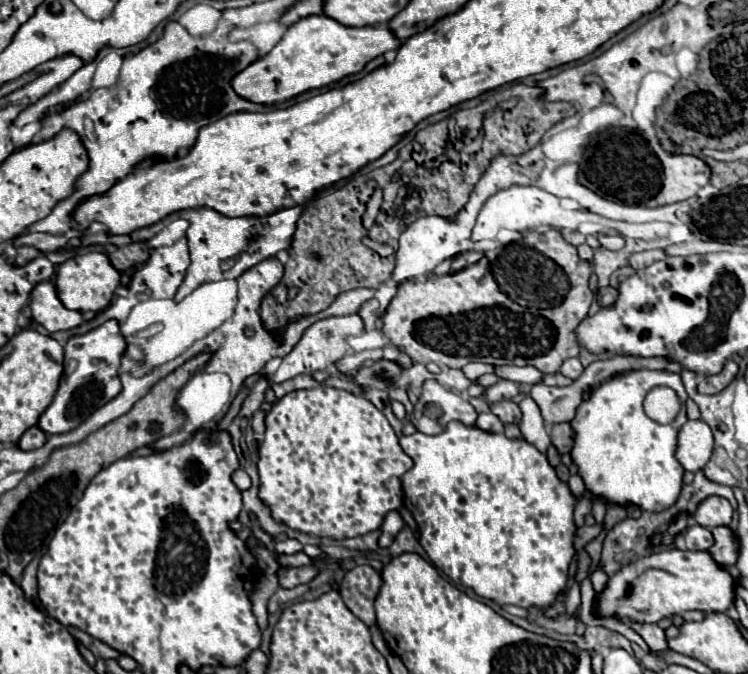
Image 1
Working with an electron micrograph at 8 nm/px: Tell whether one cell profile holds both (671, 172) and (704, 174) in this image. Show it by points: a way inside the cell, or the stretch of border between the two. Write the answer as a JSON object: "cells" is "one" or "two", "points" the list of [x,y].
{"cells":"one","points":[[678,177]]}

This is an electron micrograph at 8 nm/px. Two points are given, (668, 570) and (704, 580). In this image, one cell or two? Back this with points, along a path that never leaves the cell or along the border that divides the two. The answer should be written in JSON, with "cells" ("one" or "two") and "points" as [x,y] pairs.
{"cells":"one","points":[[688,578]]}

